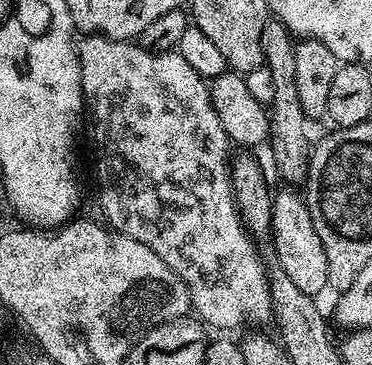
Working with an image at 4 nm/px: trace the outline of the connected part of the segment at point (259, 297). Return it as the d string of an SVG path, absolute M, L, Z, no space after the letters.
M86 36L77 43L77 48L82 96L89 121L93 123L95 120L100 120L100 124L108 128L108 134L112 138L112 150L108 150L108 154L110 154L110 162L114 162L110 164L114 166L114 178L112 178L112 168L110 168L110 178L104 178L104 190L96 190L96 200L102 207L103 216L101 217L105 219L110 229L119 230L124 236L132 236L132 240L140 240L140 244L148 244L148 248L152 248L152 252L156 252L156 256L160 256L160 260L164 260L164 264L168 264L168 268L172 268L172 272L176 272L176 276L184 280L190 293L193 313L207 327L215 326L218 332L230 332L226 330L234 330L237 326L262 328L266 321L268 323L271 321L274 312L274 305L270 299L268 269L266 270L257 248L254 247L255 239L248 233L248 227L243 222L238 209L238 201L234 199L234 185L230 182L232 143L224 132L224 124L220 124L220 116L210 99L207 79L199 76L196 68L192 68L192 64L188 64L188 60L184 60L184 56L180 56L174 50L147 50L145 46L134 40Z

